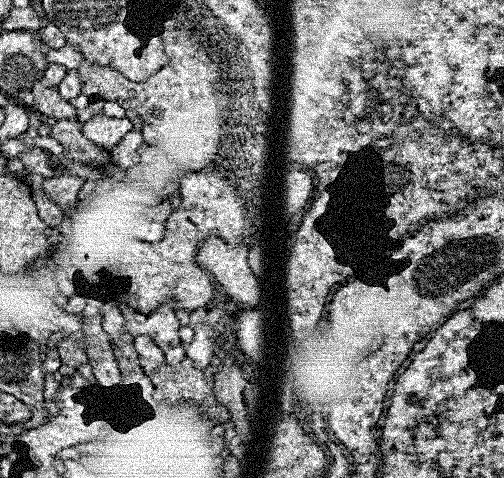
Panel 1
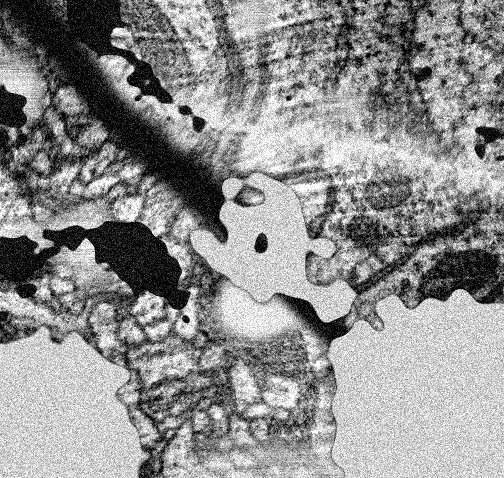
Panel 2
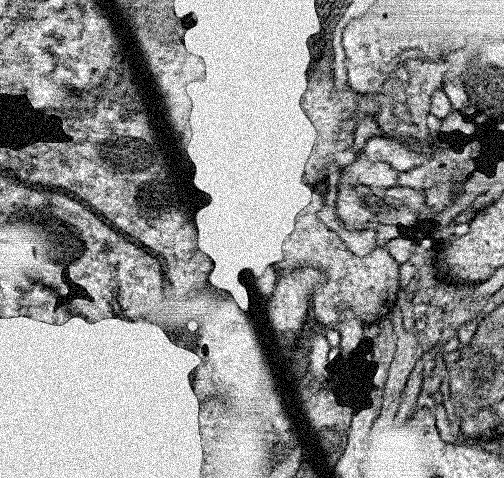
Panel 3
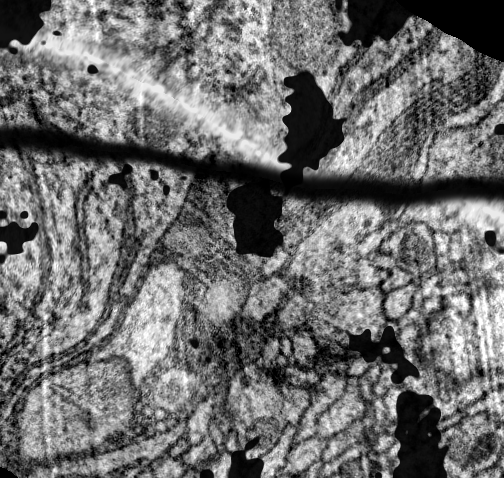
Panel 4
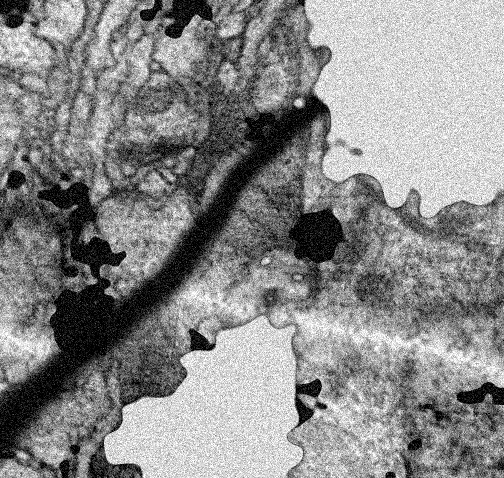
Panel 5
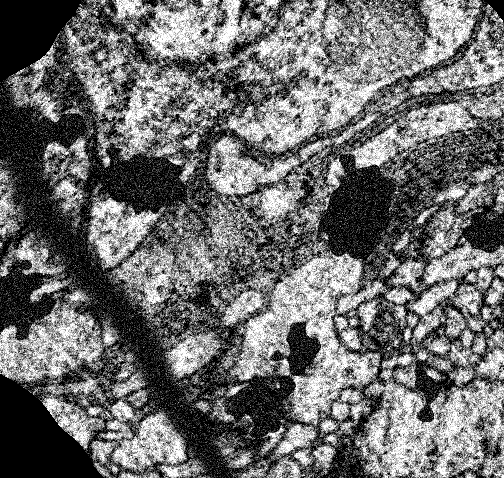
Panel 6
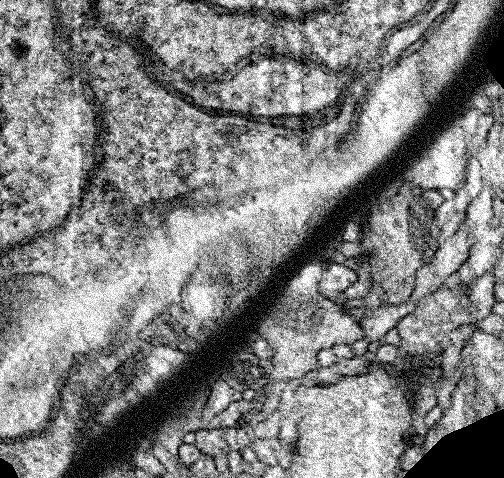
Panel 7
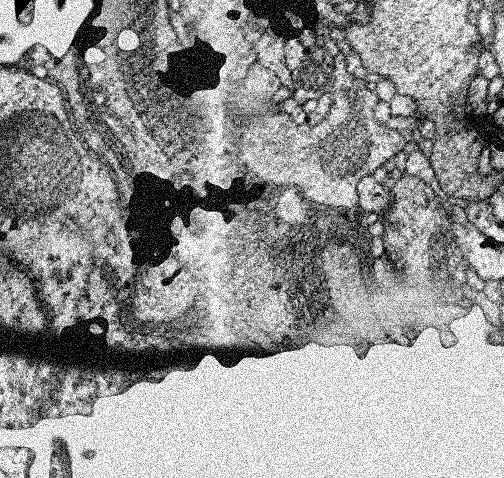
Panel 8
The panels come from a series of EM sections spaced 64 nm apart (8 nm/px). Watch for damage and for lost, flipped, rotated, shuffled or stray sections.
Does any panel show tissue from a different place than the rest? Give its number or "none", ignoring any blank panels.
none

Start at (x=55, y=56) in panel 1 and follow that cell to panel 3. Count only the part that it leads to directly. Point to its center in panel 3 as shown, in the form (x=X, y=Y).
(x=424, y=79)

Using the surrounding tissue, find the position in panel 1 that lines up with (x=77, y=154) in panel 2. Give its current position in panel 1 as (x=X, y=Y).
(x=80, y=168)

